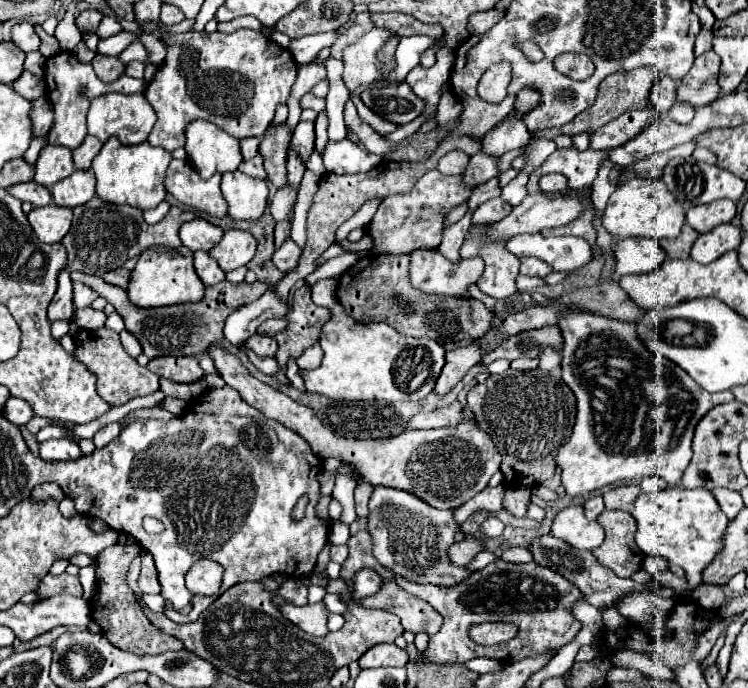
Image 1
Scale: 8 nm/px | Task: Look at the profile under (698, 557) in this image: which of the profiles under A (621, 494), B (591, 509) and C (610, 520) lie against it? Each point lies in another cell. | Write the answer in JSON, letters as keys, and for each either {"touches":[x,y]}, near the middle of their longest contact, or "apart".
{"A":{"touches":[633,504]},"B":"apart","C":{"touches":[634,535]}}

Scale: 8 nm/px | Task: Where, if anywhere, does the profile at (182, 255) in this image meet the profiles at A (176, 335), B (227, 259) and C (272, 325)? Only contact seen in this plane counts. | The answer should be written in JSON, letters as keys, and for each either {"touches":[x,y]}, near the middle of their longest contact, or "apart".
{"A":{"touches":[163,305]},"B":"apart","C":"apart"}

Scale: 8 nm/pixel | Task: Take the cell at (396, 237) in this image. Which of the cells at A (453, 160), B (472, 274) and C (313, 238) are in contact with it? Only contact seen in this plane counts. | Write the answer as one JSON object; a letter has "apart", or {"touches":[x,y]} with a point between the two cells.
{"A":{"touches":[447,174]},"B":{"touches":[424,249]},"C":{"touches":[411,185]}}

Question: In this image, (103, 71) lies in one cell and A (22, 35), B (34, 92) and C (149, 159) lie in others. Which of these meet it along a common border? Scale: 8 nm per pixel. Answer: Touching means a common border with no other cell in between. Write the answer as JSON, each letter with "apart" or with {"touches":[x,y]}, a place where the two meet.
{"A":"apart","B":"apart","C":"apart"}

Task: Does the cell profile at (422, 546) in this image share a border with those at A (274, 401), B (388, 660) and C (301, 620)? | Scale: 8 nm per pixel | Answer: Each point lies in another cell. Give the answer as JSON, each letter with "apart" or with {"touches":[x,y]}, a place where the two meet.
{"A":{"touches":[414,495]},"B":"apart","C":"apart"}

